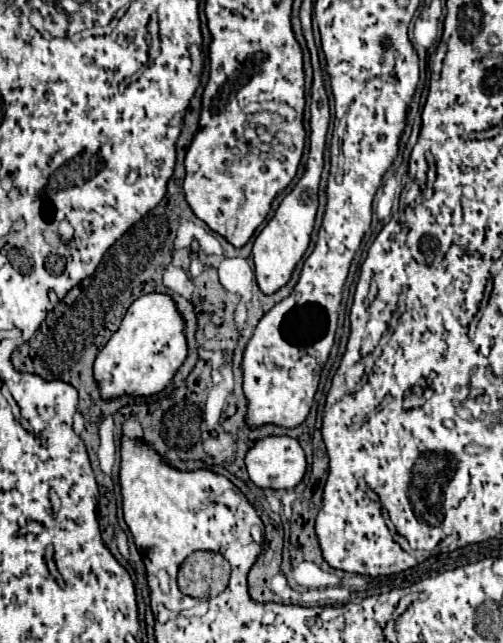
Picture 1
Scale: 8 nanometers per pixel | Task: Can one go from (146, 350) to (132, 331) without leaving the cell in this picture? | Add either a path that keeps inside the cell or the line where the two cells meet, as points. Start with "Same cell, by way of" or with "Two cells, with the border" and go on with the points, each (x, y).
Same cell, by way of (142, 352)

